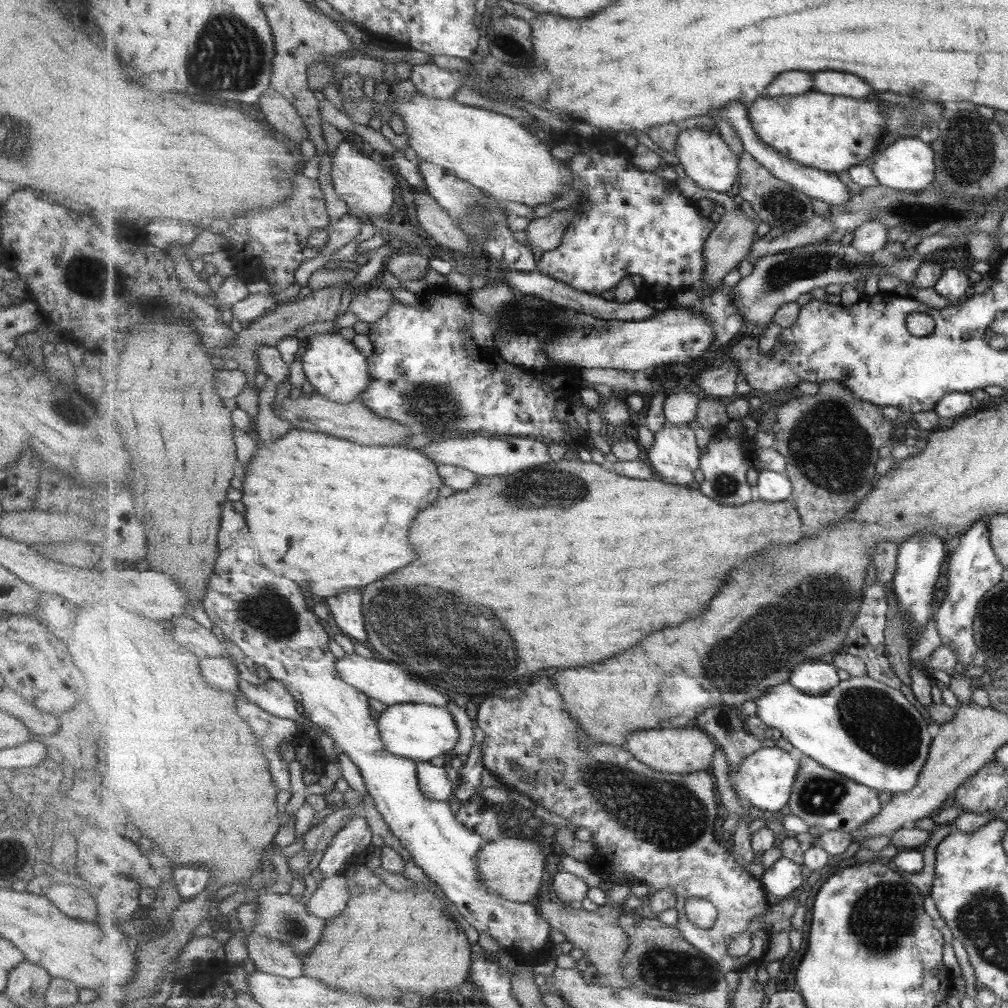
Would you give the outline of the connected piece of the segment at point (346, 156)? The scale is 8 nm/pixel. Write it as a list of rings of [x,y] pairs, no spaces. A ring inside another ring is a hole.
[[[345,139],[337,144],[332,167],[333,186],[339,198],[345,200],[351,211],[360,213],[363,218],[368,214],[385,216],[391,212],[395,204],[395,175],[382,162],[371,160],[358,142]]]

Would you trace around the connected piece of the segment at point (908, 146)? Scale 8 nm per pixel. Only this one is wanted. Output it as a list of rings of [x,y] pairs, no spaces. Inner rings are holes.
[[[903,137],[875,156],[872,168],[880,184],[887,188],[903,192],[921,192],[935,178],[935,154],[931,145],[921,142],[917,137]]]

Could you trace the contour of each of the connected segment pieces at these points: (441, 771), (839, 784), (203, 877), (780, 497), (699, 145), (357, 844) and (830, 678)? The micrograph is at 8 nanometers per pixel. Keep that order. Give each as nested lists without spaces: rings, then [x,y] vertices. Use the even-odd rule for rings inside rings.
[[[417,761],[416,764],[419,790],[423,792],[423,796],[429,797],[429,800],[448,801],[457,786],[453,785],[445,768],[434,766],[431,762]]]
[[[798,754],[800,767],[796,770],[796,782],[788,800],[791,814],[801,818],[809,827],[823,832],[857,830],[868,823],[881,810],[879,792],[874,788],[859,784],[848,776],[825,768],[813,758]]]
[[[185,863],[182,866],[173,866],[172,879],[183,901],[195,899],[207,888],[209,880],[212,880],[208,871],[209,865],[197,863]]]
[[[764,468],[758,478],[756,489],[756,499],[767,502],[783,502],[793,499],[791,480],[785,472],[779,473]]]
[[[682,128],[677,140],[676,155],[686,175],[693,179],[701,189],[725,193],[735,186],[737,180],[740,180],[738,155],[733,152],[720,134],[712,134],[708,128]]]
[[[352,814],[344,829],[332,839],[332,844],[319,863],[320,872],[324,878],[339,874],[355,854],[363,852],[371,844],[371,838],[373,838],[373,832],[367,825],[364,814]]]
[[[828,660],[799,664],[790,678],[790,683],[801,692],[819,696],[831,692],[841,684],[837,668]]]

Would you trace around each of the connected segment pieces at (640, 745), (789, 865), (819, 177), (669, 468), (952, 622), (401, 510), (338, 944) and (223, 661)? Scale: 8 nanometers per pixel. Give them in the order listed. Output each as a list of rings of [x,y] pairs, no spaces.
[[[697,726],[674,729],[645,729],[628,737],[629,752],[633,752],[637,756],[637,760],[645,762],[659,772],[687,774],[706,771],[710,769],[713,754],[717,750],[717,746],[715,746],[717,743],[712,736]]]
[[[782,857],[762,875],[761,882],[766,893],[772,896],[786,897],[803,884],[801,865],[789,858]]]
[[[737,101],[735,105],[729,107],[718,108],[714,110],[711,115],[715,120],[723,117],[728,120],[729,124],[733,124],[733,128],[737,129],[739,137],[742,139],[746,152],[749,152],[762,166],[765,166],[775,177],[779,178],[783,182],[787,182],[802,194],[807,197],[817,199],[827,203],[830,207],[837,207],[839,205],[845,205],[849,199],[851,199],[851,192],[847,188],[847,184],[841,182],[837,173],[827,173],[812,167],[803,166],[796,161],[789,159],[787,156],[779,153],[774,147],[769,144],[765,144],[765,141],[761,140],[761,137],[757,135],[757,130],[753,129],[753,122],[751,116],[748,116],[749,104],[743,103],[745,107],[741,107],[740,101]]]
[[[665,421],[655,434],[655,444],[647,450],[655,472],[669,484],[690,487],[696,480],[702,457],[695,432],[687,424]]]
[[[984,519],[973,523],[972,527],[955,541],[949,560],[946,561],[946,576],[939,609],[935,613],[935,627],[941,639],[940,646],[951,650],[957,664],[970,664],[977,650],[972,638],[972,623],[977,604],[985,592],[1001,580],[1004,566],[993,554]]]
[[[294,429],[285,433],[277,442],[263,444],[257,454],[251,458],[245,478],[243,478],[243,502],[247,506],[245,518],[249,520],[251,536],[253,536],[253,546],[261,555],[264,565],[275,574],[281,577],[289,576],[291,580],[297,582],[308,582],[307,588],[314,594],[325,597],[336,597],[348,591],[349,588],[363,588],[371,582],[377,582],[385,578],[387,574],[407,566],[413,562],[413,548],[407,542],[407,532],[413,524],[413,516],[419,516],[421,510],[437,502],[439,498],[439,488],[443,486],[444,479],[440,475],[438,465],[431,460],[421,450],[413,450],[403,445],[373,446],[360,445],[349,440],[339,440],[336,436],[323,432],[311,432]]]
[[[416,882],[410,886],[410,890],[400,892],[381,883],[353,897],[341,916],[328,920],[319,944],[302,961],[305,976],[320,980],[329,988],[337,988],[339,992],[357,992],[373,996],[373,1000],[399,1000],[407,992],[438,998],[440,994],[447,994],[470,980],[473,954],[471,945],[467,934],[447,911],[443,900],[435,896],[429,887]]]
[[[213,657],[200,659],[200,666],[205,681],[213,685],[213,688],[231,693],[239,691],[239,683],[245,673],[240,674],[243,668],[237,662],[229,658]]]

